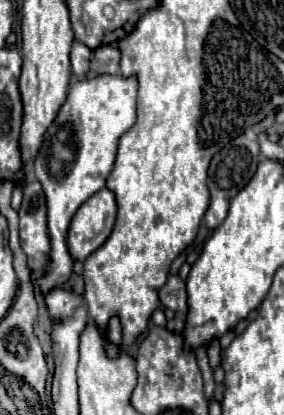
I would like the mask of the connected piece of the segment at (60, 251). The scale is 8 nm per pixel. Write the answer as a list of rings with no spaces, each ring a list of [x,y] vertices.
[[[101,74],[85,78],[69,86],[67,100],[59,108],[53,124],[43,136],[43,144],[33,160],[33,170],[47,196],[47,222],[51,238],[51,262],[47,274],[39,280],[43,292],[67,282],[73,260],[67,250],[67,230],[77,208],[97,190],[105,186],[105,180],[115,164],[119,138],[135,124],[135,100],[137,78]]]

